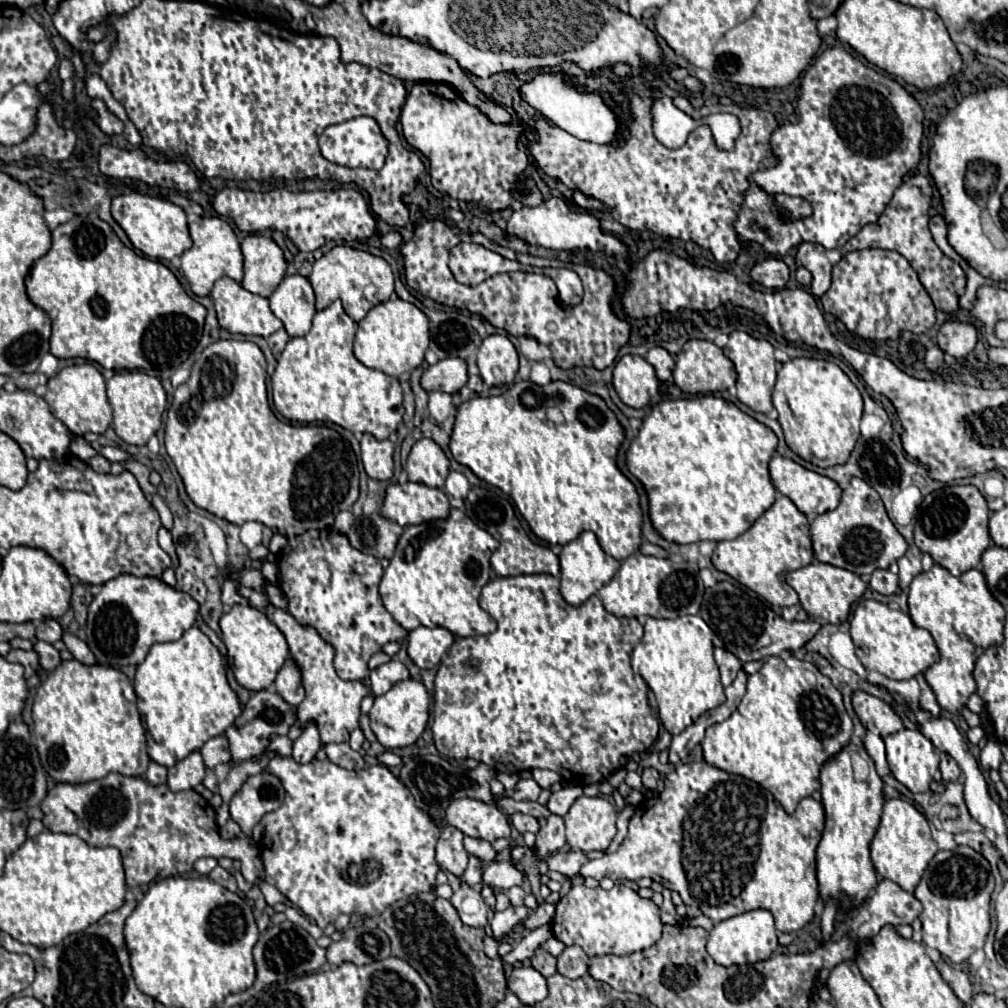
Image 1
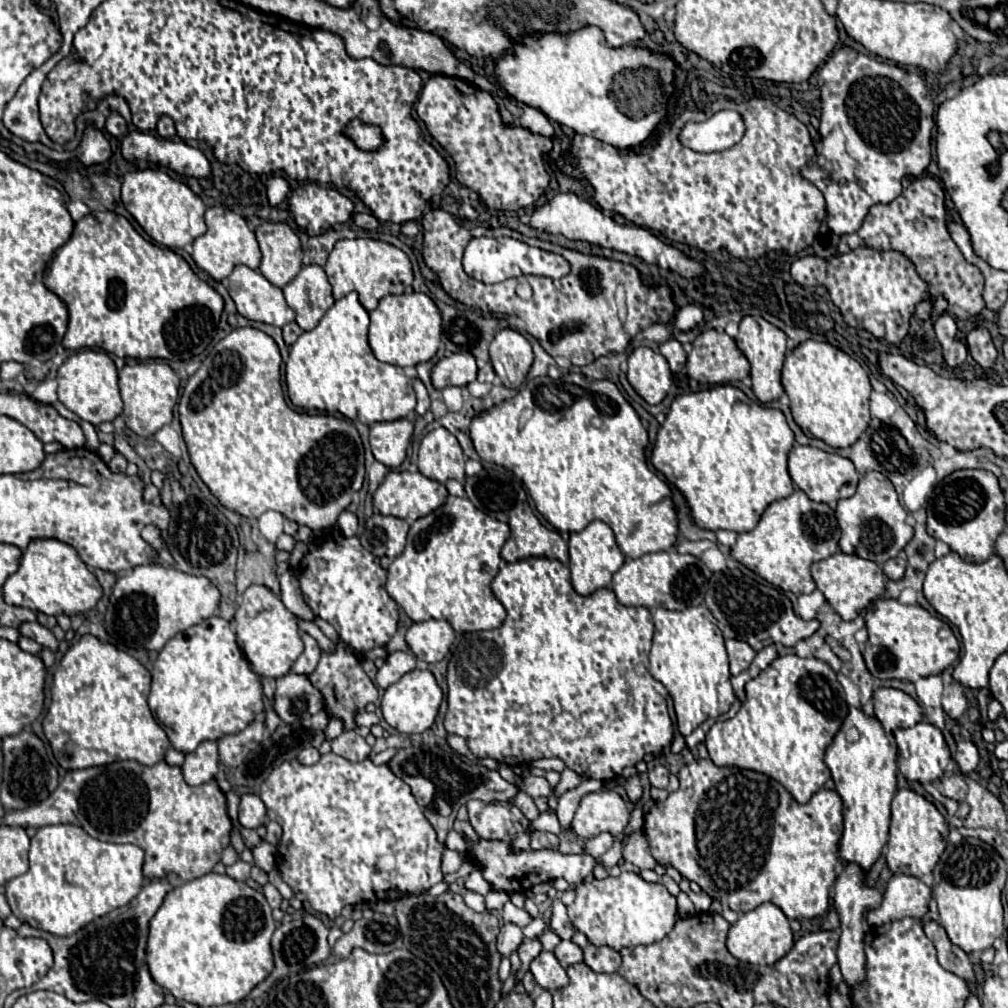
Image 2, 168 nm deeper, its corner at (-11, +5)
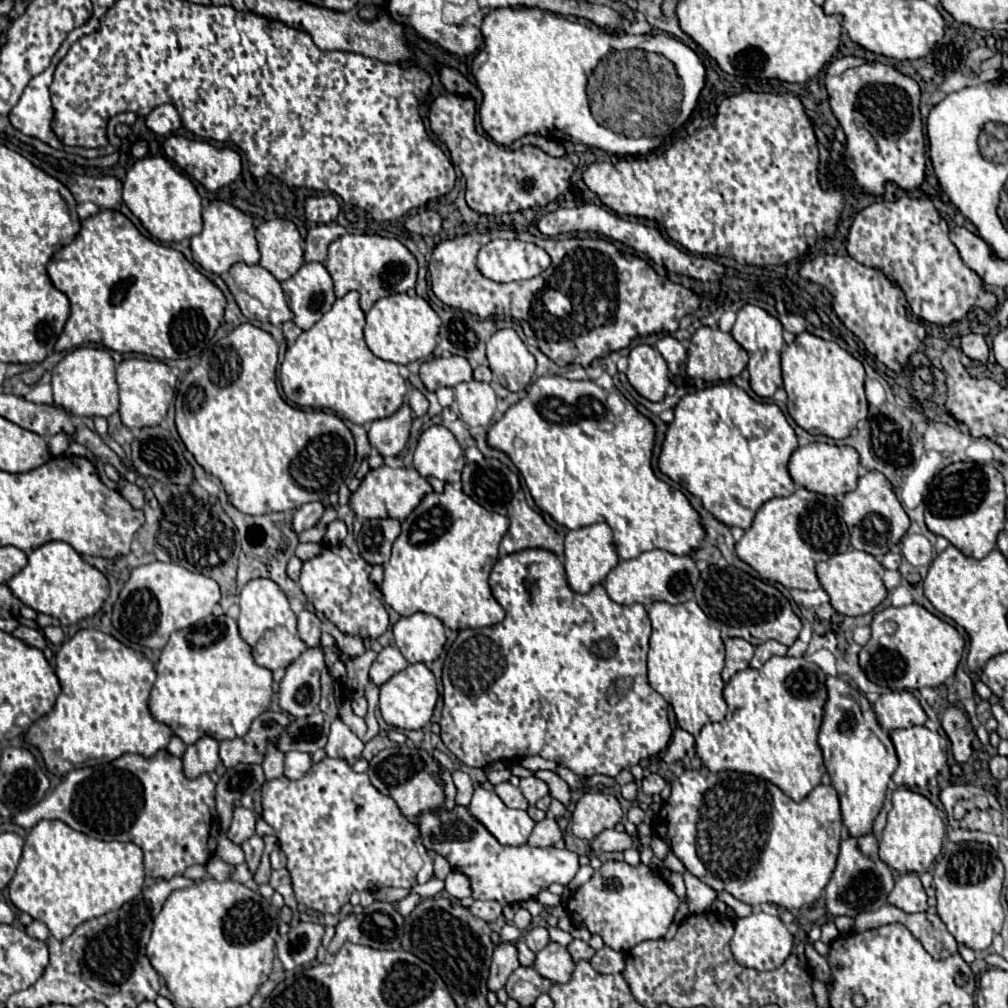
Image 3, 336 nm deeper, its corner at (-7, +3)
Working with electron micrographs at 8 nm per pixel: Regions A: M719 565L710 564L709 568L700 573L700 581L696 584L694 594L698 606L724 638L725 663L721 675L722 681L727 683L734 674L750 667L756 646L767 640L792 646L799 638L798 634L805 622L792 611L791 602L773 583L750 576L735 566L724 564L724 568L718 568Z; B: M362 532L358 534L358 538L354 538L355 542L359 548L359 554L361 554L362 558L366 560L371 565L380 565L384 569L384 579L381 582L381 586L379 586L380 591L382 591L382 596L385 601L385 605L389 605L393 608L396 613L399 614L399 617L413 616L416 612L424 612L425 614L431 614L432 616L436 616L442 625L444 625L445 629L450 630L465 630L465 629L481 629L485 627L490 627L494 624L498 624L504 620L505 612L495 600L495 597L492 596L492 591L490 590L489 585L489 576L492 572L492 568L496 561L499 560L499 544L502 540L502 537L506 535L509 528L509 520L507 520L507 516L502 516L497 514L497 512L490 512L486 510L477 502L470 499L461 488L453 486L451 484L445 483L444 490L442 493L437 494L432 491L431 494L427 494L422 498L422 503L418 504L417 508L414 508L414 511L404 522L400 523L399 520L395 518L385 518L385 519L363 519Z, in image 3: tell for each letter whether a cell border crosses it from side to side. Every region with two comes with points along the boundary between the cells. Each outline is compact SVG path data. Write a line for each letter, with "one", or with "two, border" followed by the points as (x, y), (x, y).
A: two, border (724, 638), (726, 636), (742, 637), (754, 647)
B: two, border (401, 523), (400, 532), (391, 545), (390, 556), (382, 566)

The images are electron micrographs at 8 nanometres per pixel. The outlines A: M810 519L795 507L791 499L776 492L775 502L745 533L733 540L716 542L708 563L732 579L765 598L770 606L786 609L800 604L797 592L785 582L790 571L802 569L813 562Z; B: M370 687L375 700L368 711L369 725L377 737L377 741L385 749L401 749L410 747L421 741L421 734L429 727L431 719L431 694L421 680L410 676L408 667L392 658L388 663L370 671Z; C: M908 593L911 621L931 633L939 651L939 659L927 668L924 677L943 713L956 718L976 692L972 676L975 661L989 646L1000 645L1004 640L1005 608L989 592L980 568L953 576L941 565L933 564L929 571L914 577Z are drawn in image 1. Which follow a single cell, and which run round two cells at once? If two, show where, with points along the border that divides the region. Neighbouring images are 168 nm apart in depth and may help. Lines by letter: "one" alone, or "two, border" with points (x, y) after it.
A: one
B: two, border (411, 677), (396, 682), (385, 692), (375, 697)
C: one

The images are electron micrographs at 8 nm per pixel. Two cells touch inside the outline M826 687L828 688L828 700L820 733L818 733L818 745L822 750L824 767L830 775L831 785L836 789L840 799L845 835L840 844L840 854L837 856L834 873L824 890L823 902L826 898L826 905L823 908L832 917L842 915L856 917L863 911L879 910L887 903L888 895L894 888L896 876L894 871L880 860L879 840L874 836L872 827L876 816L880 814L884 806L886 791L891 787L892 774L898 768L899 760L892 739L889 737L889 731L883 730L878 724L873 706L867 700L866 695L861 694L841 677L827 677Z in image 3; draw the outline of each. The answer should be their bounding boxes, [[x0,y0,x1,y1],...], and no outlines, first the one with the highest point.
[[818,677,899,838],[823,833,896,917]]

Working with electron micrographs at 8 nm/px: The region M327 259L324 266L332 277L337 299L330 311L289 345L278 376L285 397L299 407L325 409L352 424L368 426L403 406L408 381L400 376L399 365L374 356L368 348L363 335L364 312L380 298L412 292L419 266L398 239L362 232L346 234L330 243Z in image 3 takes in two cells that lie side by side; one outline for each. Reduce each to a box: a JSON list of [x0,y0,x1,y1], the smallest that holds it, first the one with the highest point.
[[324,233,419,312],[278,291,408,426]]

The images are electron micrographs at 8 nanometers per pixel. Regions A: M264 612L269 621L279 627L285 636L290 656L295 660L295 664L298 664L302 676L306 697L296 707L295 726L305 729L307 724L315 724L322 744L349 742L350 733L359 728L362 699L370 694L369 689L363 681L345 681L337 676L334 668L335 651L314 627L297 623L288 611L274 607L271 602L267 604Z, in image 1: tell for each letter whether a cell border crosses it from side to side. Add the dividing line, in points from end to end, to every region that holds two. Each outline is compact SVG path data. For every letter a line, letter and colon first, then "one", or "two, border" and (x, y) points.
A: one

